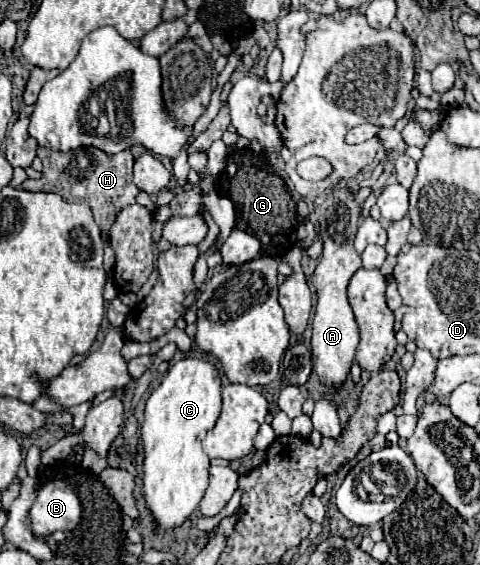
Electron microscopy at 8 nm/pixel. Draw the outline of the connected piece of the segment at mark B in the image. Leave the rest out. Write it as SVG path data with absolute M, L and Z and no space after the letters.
M60 479L46 483L34 507L30 507L30 529L36 537L48 537L54 531L72 531L82 517L78 495Z

